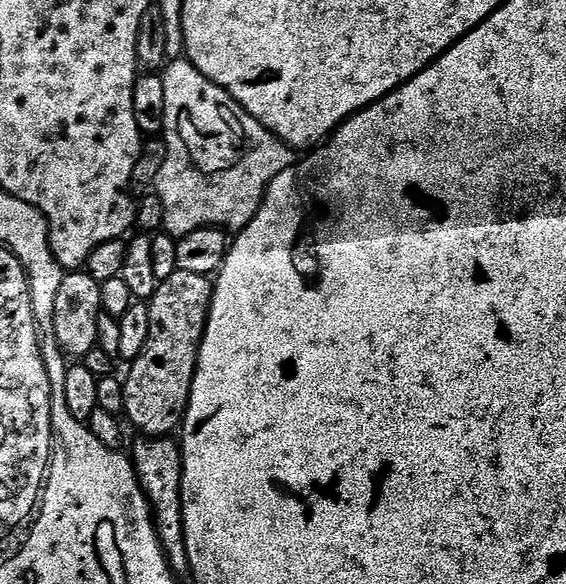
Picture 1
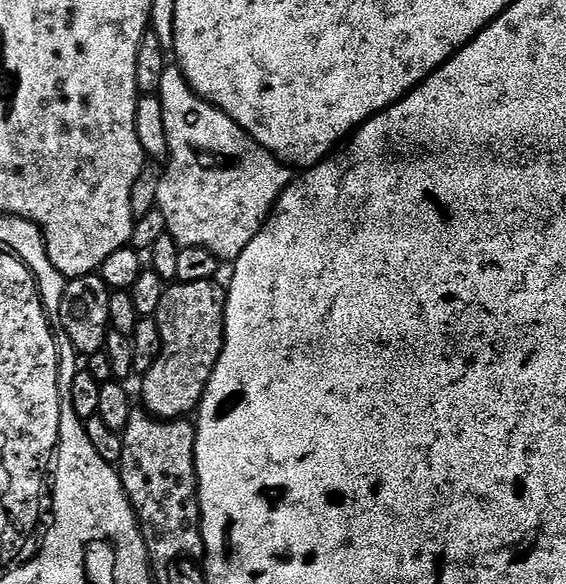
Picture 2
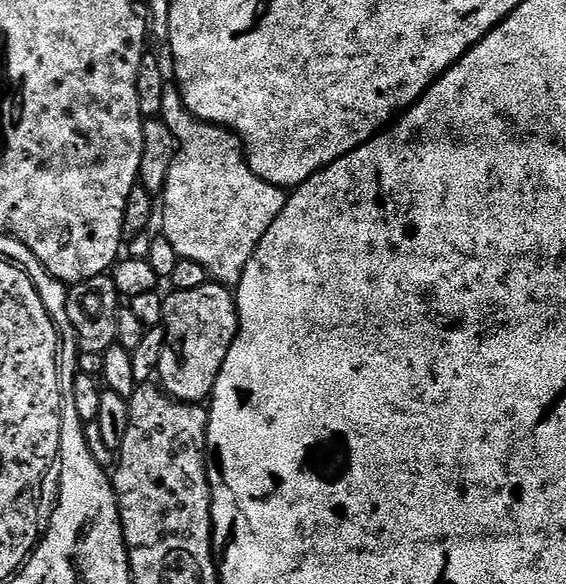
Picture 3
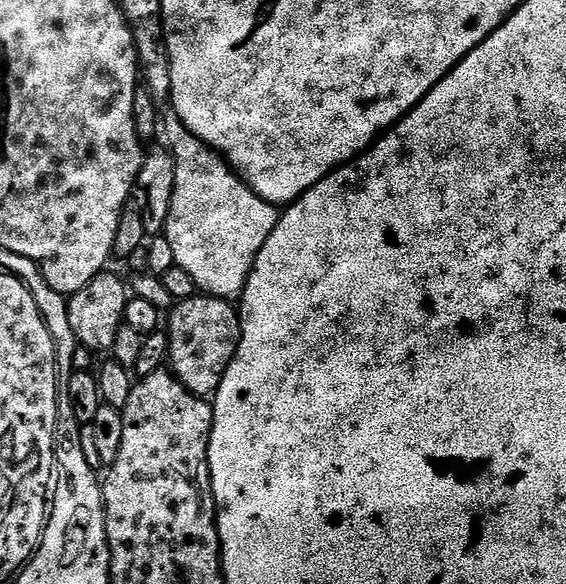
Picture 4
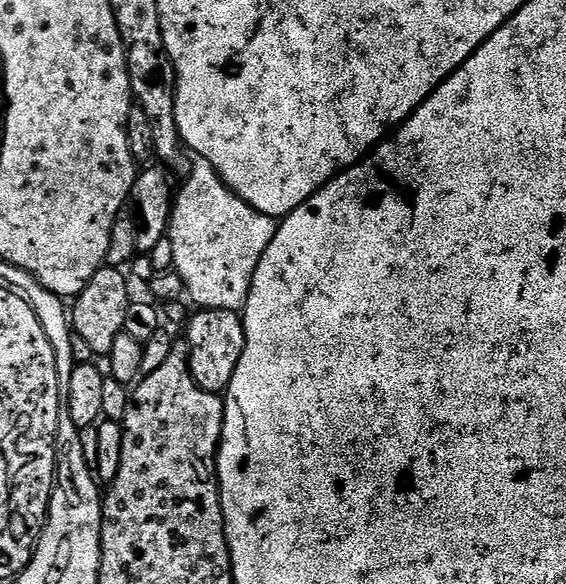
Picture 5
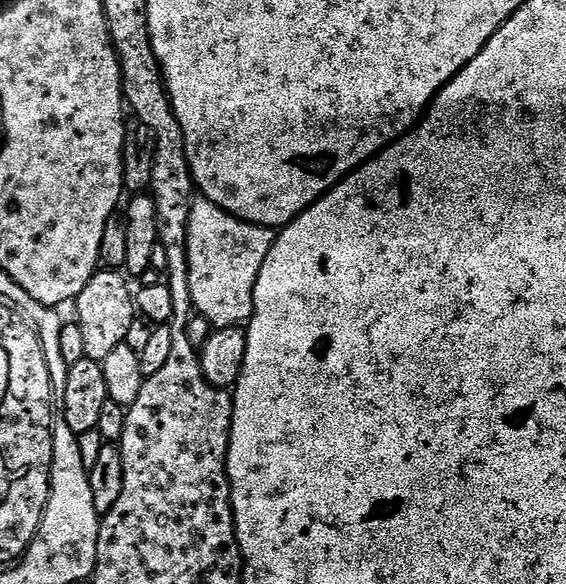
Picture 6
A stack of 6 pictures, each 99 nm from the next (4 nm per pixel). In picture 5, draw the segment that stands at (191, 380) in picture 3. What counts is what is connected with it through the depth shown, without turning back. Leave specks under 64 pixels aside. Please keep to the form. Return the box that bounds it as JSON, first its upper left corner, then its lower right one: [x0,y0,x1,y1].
[186,308,246,392]

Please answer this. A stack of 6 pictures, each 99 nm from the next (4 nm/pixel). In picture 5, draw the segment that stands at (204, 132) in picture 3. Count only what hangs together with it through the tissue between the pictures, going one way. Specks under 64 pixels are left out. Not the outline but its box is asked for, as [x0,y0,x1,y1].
[167,158,278,312]

